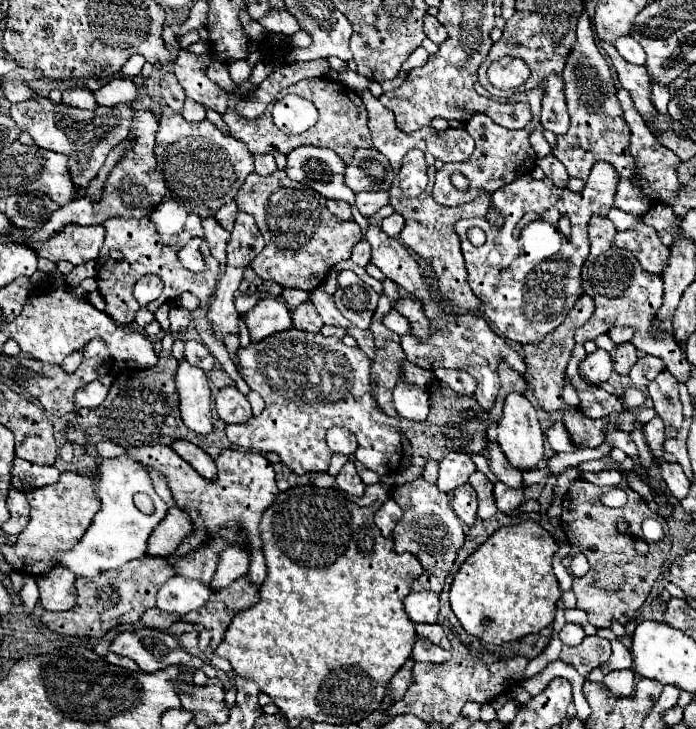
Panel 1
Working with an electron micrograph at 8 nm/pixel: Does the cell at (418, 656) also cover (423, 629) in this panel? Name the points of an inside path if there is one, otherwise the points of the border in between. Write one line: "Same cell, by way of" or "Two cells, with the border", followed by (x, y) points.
Two cells, with the border (417, 636), (425, 637), (426, 639), (429, 639), (433, 644), (436, 644), (437, 646), (440, 646), (441, 648), (448, 650)

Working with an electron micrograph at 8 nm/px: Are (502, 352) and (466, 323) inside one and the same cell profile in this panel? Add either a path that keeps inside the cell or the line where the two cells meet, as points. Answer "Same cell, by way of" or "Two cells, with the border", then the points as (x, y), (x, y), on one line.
Same cell, by way of (495, 348)

